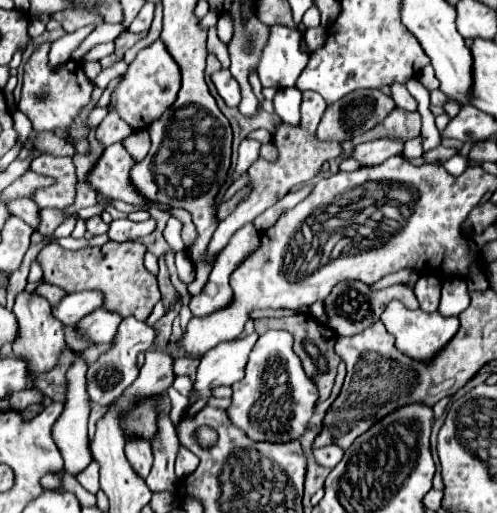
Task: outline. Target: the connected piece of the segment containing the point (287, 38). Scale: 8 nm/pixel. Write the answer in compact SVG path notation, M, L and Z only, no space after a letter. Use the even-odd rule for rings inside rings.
M273 25L269 41L259 63L259 79L263 87L295 86L301 71L307 66L309 54L300 51L302 34L296 29Z

